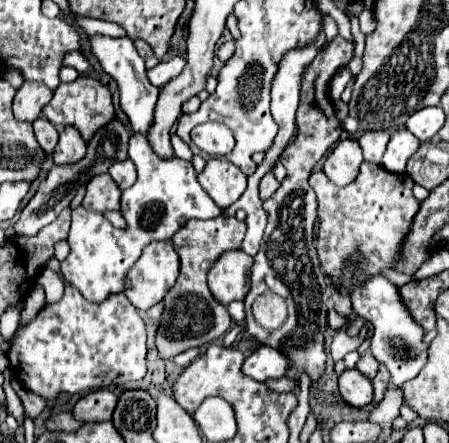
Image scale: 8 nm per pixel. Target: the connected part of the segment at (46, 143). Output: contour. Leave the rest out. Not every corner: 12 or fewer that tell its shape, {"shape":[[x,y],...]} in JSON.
{"shape":[[44,116],[34,120],[34,134],[44,152],[52,152],[58,130]]}

